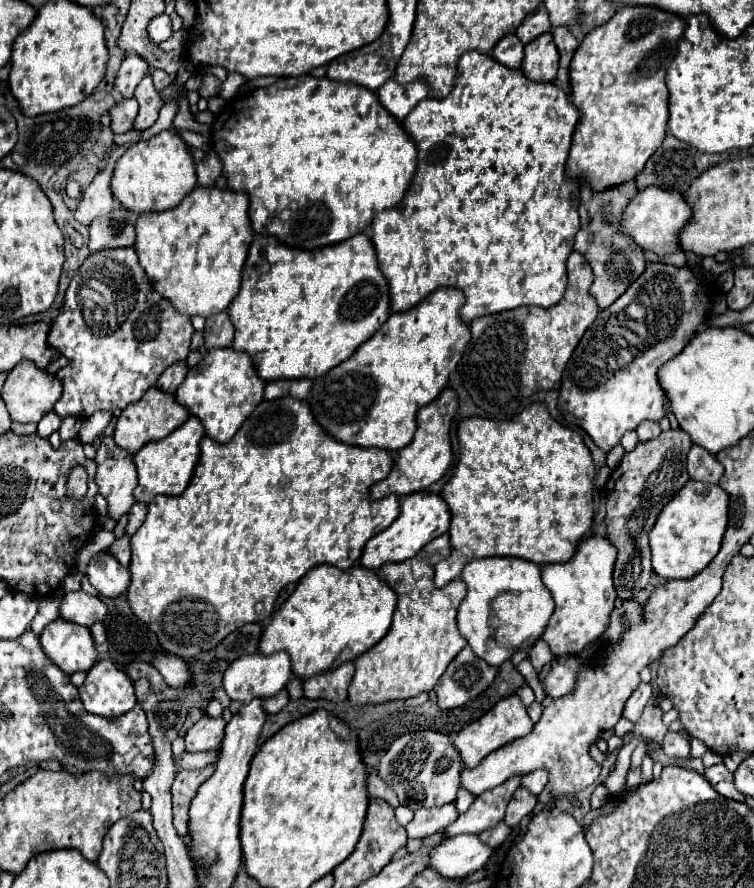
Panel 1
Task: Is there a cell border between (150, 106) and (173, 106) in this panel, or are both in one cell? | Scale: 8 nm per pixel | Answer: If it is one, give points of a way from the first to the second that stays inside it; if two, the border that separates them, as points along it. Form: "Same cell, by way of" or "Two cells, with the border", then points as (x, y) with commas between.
Two cells, with the border (142, 132), (146, 129), (149, 129), (157, 121), (159, 117), (159, 112), (161, 111), (161, 108), (166, 104), (166, 102)

